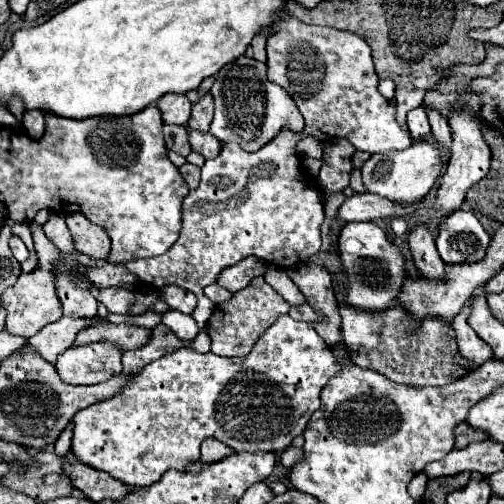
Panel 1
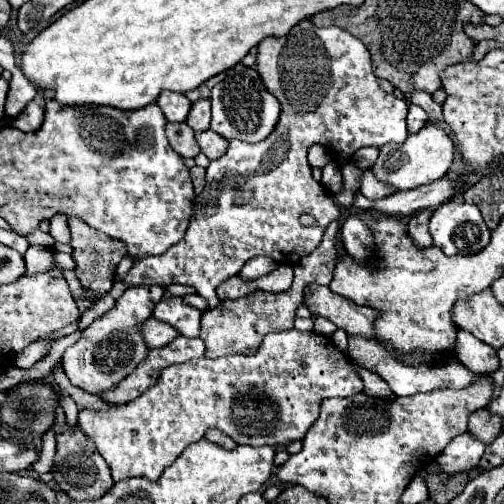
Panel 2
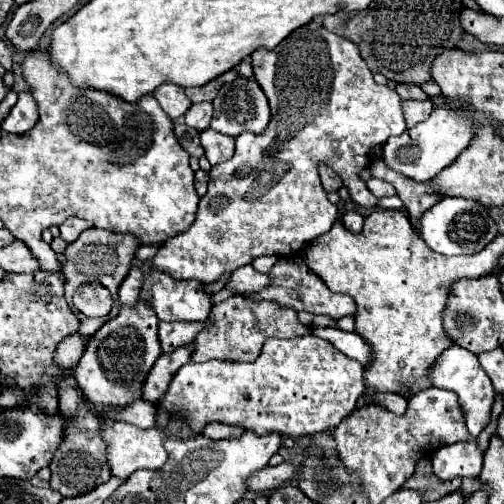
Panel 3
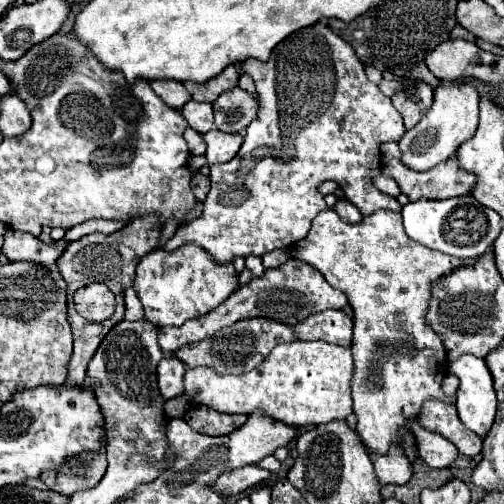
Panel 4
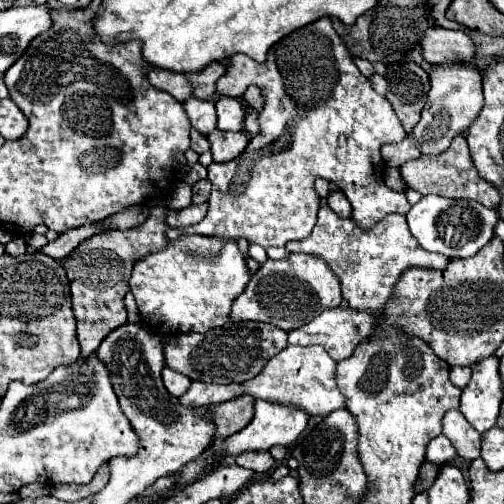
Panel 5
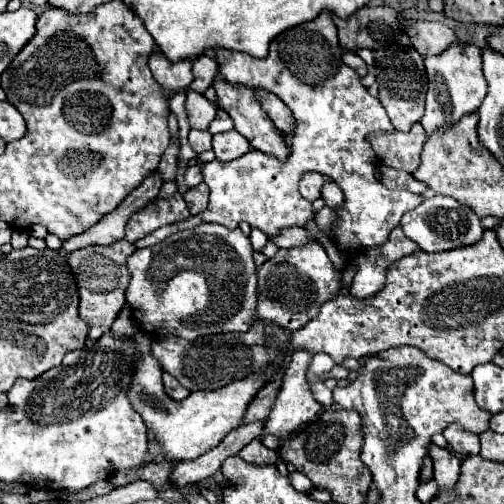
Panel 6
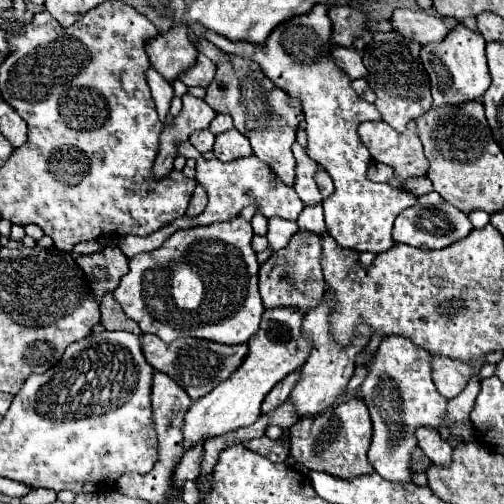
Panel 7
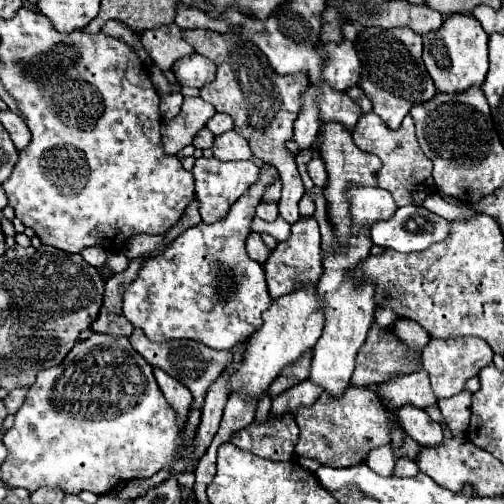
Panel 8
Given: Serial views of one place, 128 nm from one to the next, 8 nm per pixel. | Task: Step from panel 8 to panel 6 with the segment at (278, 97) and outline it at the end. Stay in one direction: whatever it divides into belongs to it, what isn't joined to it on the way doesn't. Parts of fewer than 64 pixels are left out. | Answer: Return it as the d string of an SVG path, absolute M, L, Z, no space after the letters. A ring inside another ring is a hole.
M218 74L216 80L214 80L214 90L216 90L216 106L218 108L224 108L232 120L234 120L234 126L236 130L250 142L252 148L264 152L264 154L270 154L270 156L276 156L276 158L286 158L288 156L288 144L284 142L284 134L272 124L272 120L262 112L260 108L260 102L256 100L254 96L254 88L240 88L240 86L232 86L232 84L226 84L226 80L222 80L222 76Z

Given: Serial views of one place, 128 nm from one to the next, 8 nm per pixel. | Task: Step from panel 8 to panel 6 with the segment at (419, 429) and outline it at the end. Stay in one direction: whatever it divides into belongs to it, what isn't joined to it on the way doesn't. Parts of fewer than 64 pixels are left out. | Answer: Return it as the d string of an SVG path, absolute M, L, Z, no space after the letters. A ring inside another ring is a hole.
M432 444L430 458L434 460L434 480L440 490L454 490L460 476L460 460L446 448Z

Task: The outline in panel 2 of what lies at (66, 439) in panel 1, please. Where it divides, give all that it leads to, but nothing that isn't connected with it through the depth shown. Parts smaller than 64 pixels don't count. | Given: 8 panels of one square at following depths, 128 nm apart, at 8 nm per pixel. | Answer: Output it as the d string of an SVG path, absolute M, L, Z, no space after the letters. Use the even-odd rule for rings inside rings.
M64 396L62 408L64 408L64 414L66 414L66 424L70 428L74 428L76 422L78 422L78 406L76 406L76 402L70 396Z

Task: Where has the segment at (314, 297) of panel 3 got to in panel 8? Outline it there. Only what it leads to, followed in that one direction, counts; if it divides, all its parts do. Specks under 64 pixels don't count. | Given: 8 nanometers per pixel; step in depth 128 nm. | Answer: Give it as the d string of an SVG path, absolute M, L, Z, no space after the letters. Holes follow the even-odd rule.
M300 218L292 224L292 236L284 244L278 244L264 264L268 294L272 300L290 294L298 284L314 286L322 276L322 256L320 256L320 232L314 218Z

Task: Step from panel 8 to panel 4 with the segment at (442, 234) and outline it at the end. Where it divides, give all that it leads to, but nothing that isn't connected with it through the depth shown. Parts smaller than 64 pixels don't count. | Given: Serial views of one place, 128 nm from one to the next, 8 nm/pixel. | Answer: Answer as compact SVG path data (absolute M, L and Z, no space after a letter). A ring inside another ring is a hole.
M456 196L448 200L430 200L430 202L428 200L408 202L402 208L402 216L406 234L412 240L424 244L426 248L456 258L480 258L490 250L490 246L502 232L502 218L472 196Z

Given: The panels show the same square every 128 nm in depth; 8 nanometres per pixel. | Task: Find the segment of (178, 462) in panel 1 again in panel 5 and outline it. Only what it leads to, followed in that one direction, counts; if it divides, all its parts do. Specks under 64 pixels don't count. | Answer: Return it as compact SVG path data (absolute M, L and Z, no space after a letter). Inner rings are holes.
M288 346L284 350L284 356L282 352L272 356L272 360L268 360L258 376L238 384L242 388L240 396L252 396L254 400L294 406L298 410L304 410L308 416L328 416L334 410L346 408L346 396L336 384L336 364L338 362L330 358L330 354L322 346ZM290 378L292 382L304 384L290 384Z

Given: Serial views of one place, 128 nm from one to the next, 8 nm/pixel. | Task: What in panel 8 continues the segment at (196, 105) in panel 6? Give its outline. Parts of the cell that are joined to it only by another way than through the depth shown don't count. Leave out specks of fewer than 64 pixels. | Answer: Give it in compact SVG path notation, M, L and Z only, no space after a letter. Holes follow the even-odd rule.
M184 98L182 110L168 122L162 122L162 146L164 154L176 156L184 146L192 144L192 138L206 126L206 122L216 114L214 106L202 98Z

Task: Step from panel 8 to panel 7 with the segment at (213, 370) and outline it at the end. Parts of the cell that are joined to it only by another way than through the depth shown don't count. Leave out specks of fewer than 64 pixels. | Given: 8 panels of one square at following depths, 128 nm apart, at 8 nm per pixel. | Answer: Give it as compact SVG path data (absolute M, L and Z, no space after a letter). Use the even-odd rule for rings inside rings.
M142 334L142 352L156 370L168 374L174 382L178 382L192 400L198 400L200 396L208 394L212 388L216 388L220 382L228 380L236 368L244 362L248 356L248 344L220 344L220 342L210 342L202 338L178 338L170 344L162 342L156 336L146 336Z

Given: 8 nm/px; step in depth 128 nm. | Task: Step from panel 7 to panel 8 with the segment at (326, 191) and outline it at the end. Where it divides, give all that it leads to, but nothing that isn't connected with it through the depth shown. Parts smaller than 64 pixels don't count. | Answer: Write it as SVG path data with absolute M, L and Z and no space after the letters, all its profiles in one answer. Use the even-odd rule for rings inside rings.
M312 158L308 162L308 174L310 174L310 178L312 178L312 182L314 182L316 188L322 190L326 186L328 174L326 174L326 166L324 166L324 162L320 158Z

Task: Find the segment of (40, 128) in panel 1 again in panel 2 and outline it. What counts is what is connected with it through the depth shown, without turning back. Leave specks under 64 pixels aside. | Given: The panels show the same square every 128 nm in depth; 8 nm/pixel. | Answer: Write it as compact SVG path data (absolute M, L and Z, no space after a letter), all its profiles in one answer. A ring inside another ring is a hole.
M32 100L32 102L22 110L22 114L20 114L16 120L12 120L10 124L12 124L14 128L22 130L22 132L36 132L36 130L40 130L42 122L44 122L44 110Z

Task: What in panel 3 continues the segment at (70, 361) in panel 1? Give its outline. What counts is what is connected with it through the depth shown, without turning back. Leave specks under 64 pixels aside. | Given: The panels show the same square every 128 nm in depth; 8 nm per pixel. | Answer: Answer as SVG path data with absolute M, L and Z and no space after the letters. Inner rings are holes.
M138 296L134 306L128 308L128 304L122 304L118 316L104 322L96 334L90 336L92 340L88 340L84 356L72 374L84 396L104 412L106 422L110 422L106 416L108 406L120 408L140 398L140 384L144 382L148 368L152 368L156 358L162 354L160 342L156 340L156 324L156 312L142 300L142 296Z

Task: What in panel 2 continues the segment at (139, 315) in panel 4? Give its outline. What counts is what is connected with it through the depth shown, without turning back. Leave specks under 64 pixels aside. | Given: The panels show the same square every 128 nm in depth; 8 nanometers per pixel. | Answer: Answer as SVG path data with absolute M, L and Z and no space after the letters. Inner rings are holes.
M308 20L296 24L286 36L282 38L264 38L258 44L258 74L264 80L264 86L270 92L276 92L282 114L280 122L274 132L258 142L246 144L238 140L230 140L226 154L218 160L212 160L206 168L206 186L194 198L190 226L184 238L168 248L168 252L160 256L146 256L134 262L132 270L126 276L128 286L136 284L156 284L156 286L170 286L170 284L184 284L192 286L196 294L200 294L208 308L216 308L220 304L216 296L216 286L228 280L230 276L238 274L246 260L254 256L268 256L278 264L296 266L304 256L316 250L322 240L324 228L338 218L340 210L332 196L324 190L320 182L312 178L310 164L306 160L306 152L312 144L322 144L330 150L342 150L340 162L348 160L358 148L364 146L384 146L388 142L404 142L408 136L406 130L406 110L408 104L384 92L378 86L378 78L372 72L372 60L368 48L350 32L328 26L318 28ZM304 220L312 220L312 226L306 226Z

